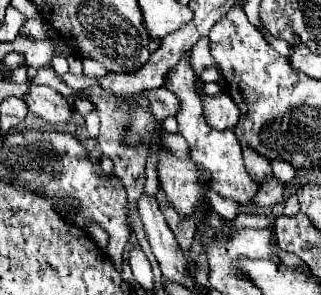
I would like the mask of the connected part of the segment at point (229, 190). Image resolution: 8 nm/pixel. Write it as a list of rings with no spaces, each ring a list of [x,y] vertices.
[[[185,53],[181,57],[181,61],[177,63],[177,67],[167,75],[167,89],[173,91],[181,99],[177,123],[179,123],[179,133],[189,143],[191,159],[197,165],[201,165],[201,169],[205,169],[205,173],[209,173],[209,187],[215,193],[219,193],[225,199],[233,199],[241,207],[255,207],[255,197],[261,187],[245,171],[243,157],[241,157],[241,145],[237,145],[237,137],[233,131],[215,131],[205,123],[203,109],[201,109],[201,97],[195,93],[195,81],[197,81],[197,75],[191,69],[189,53]]]

